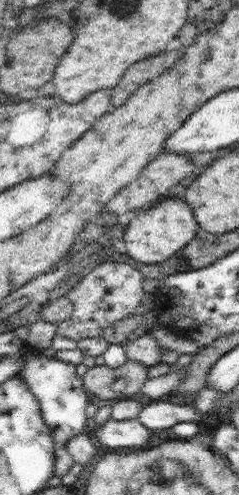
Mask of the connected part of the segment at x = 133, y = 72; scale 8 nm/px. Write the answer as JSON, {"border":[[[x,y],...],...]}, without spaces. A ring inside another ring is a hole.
{"border":[[[179,51],[169,53],[169,57],[165,57],[167,53],[163,53],[161,59],[157,57],[147,57],[132,63],[123,74],[121,81],[111,91],[112,109],[123,105],[130,95],[141,87],[143,83],[151,81],[155,75],[163,73],[167,67],[171,67],[173,63],[180,59]],[[159,65],[159,69],[157,69]]]}

